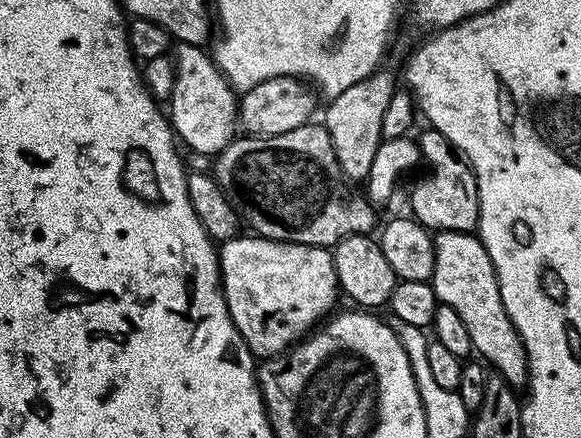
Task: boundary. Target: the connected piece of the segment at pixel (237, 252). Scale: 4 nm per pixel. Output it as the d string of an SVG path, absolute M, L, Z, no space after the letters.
M238 234L220 245L219 259L227 310L254 357L288 352L338 307L339 285L329 248Z

